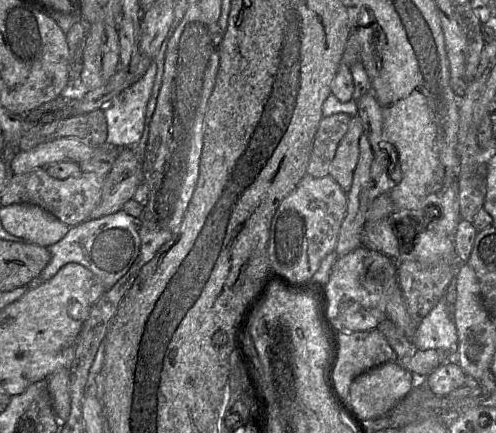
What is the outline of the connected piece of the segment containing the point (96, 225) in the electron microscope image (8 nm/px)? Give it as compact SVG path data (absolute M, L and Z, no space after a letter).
M124 210L100 217L87 219L70 227L67 234L48 250L51 259L34 284L50 280L67 263L79 263L100 278L106 288L111 288L132 266L139 255L139 221Z

